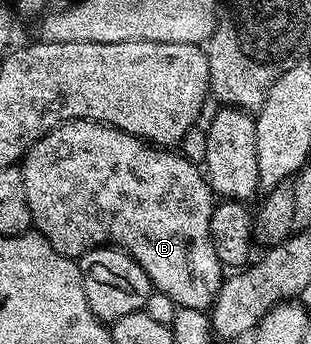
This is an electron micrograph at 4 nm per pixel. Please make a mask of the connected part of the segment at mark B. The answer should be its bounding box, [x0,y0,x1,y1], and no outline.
[21,119,225,311]

